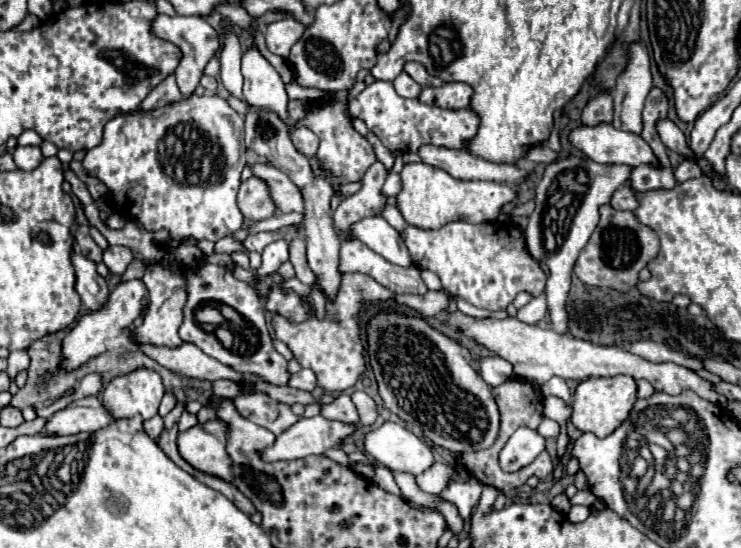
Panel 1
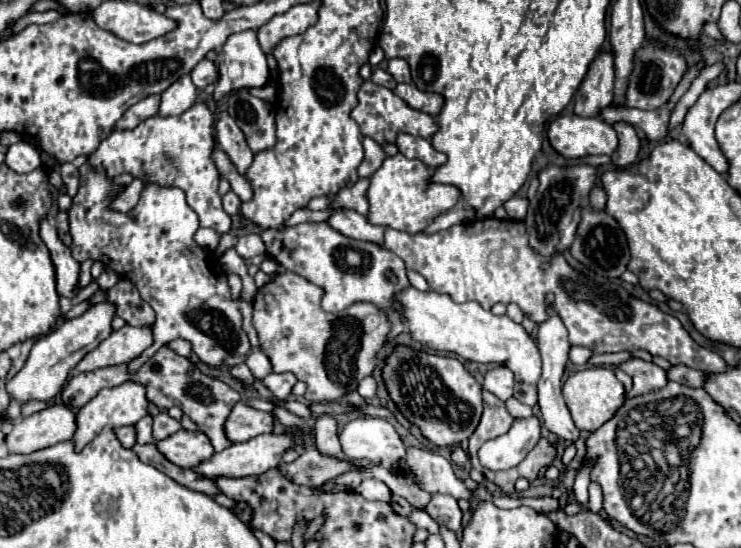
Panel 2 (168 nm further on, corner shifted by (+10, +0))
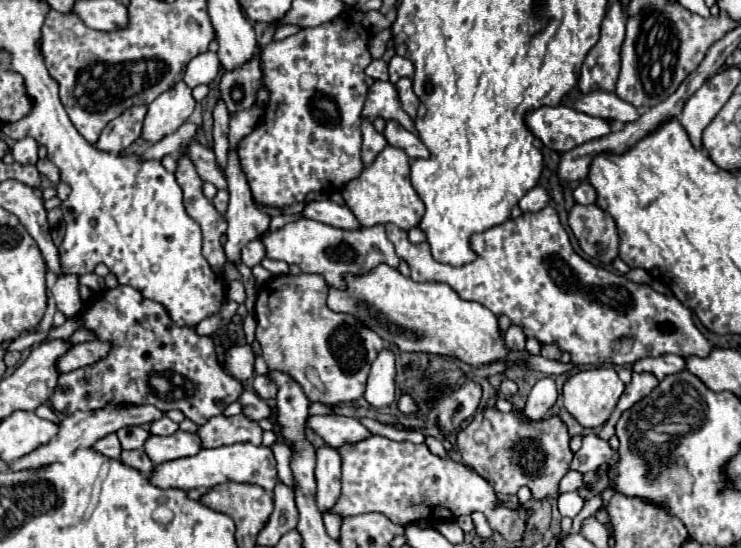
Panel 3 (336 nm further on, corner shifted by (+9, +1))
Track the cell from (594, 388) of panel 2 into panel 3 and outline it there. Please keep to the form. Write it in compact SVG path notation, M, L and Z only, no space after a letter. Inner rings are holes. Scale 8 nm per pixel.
M595 367L595 369L587 369L587 371L579 371L575 375L571 375L567 379L567 383L563 385L563 401L565 401L565 409L587 429L597 429L601 427L611 413L615 411L615 405L623 393L625 385L623 381L617 377L617 371L613 367Z

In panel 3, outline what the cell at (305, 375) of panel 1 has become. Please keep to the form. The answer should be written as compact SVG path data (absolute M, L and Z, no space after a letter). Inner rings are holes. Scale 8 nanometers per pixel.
M261 375L255 377L253 387L255 387L257 395L263 397L263 399L275 399L275 395L277 395L277 391L279 391L279 387L275 387L275 381L273 381L273 379L261 377Z

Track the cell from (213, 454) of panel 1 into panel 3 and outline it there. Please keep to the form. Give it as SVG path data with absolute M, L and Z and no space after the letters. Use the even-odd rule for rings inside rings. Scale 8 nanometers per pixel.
M179 429L177 433L169 435L169 437L151 435L145 441L143 449L145 449L145 453L149 455L149 459L155 465L161 465L165 461L197 455L203 449L203 445L199 443L199 435L197 433L187 433L187 431Z

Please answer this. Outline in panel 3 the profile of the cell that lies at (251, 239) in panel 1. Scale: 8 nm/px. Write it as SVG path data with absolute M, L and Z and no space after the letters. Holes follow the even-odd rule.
M259 239L247 243L247 245L243 247L243 251L241 251L241 261L243 261L247 267L259 265L263 257L265 257L265 247L263 247L263 243L261 243Z

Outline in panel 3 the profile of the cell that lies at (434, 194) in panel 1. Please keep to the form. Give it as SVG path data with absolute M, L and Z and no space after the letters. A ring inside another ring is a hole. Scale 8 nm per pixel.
M387 145L379 153L379 157L375 159L373 165L365 167L357 179L349 181L343 187L341 195L347 203L347 207L355 213L355 217L359 219L359 223L363 227L373 227L377 223L381 223L381 225L393 223L399 229L409 231L419 225L419 219L423 217L423 203L421 203L419 195L415 193L415 189L411 187L409 169L411 169L411 159L407 157L407 153L403 149Z

